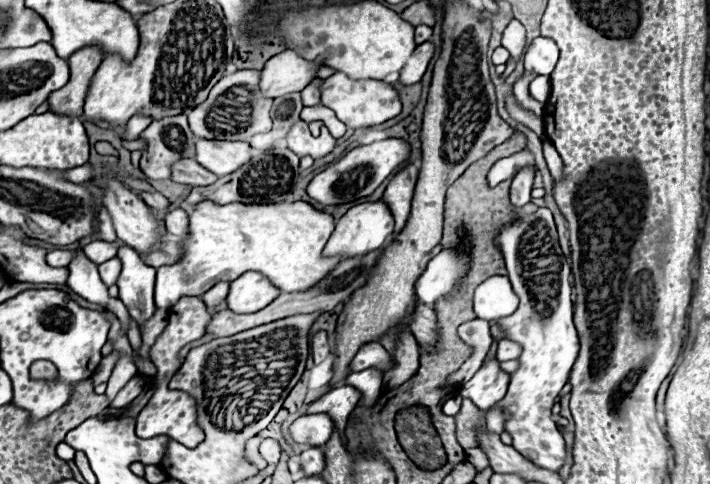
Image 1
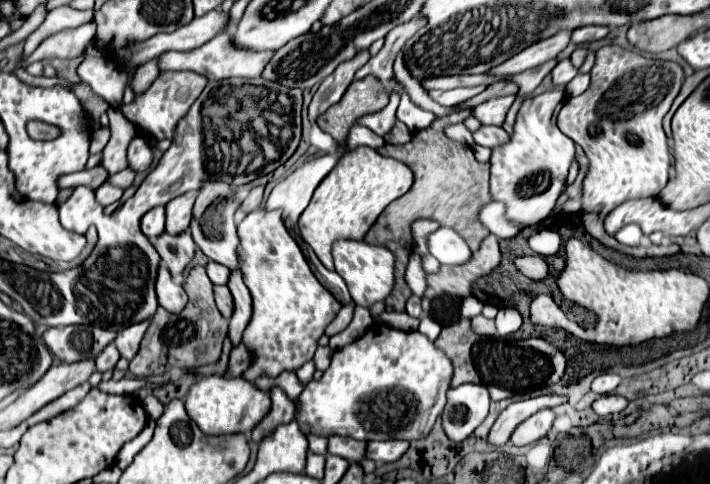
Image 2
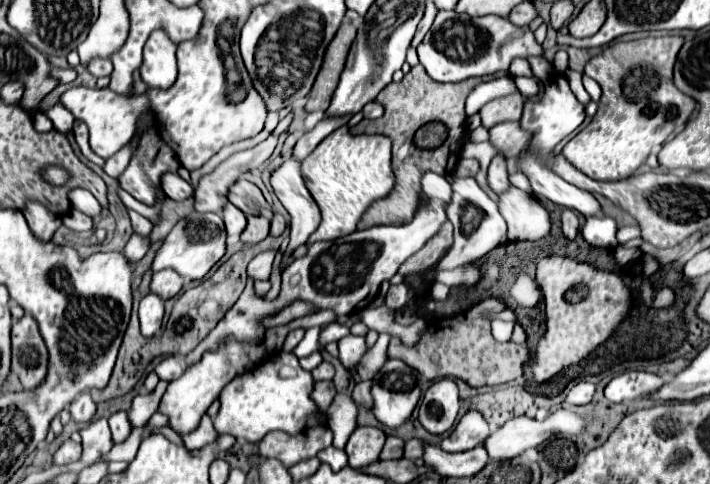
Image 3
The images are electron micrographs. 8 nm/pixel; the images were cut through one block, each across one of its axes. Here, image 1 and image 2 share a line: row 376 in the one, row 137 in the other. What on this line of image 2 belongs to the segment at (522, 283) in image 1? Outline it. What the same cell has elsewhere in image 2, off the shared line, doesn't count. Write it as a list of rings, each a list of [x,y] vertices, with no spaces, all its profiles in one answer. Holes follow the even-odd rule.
[[[558,88],[534,98],[526,98],[516,114],[510,142],[492,150],[492,198],[506,204],[506,214],[510,220],[524,222],[528,226],[542,222],[548,218],[564,190],[568,168],[574,158],[574,142],[556,126],[556,116],[564,106],[564,98],[566,94]]]

